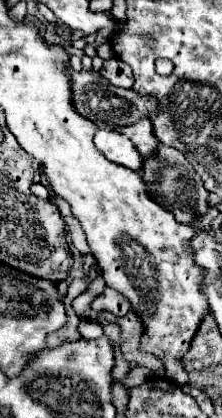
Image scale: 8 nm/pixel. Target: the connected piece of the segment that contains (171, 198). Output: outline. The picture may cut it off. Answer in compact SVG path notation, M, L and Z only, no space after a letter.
M163 143L157 145L155 155L143 157L143 167L141 167L141 179L145 183L147 195L157 201L163 209L171 211L181 225L191 225L197 215L197 191L205 189L201 177L195 173L193 165L185 159L183 153L179 153L173 147L167 147Z

